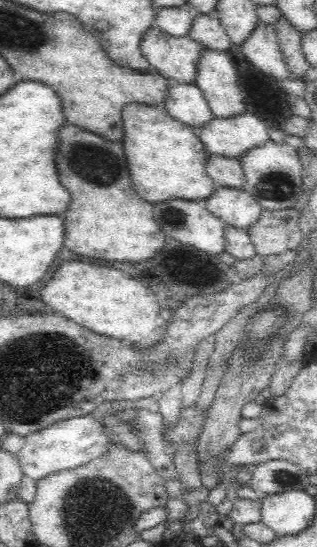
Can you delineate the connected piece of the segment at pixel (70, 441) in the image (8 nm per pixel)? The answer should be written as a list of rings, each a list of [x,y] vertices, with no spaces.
[[[90,415],[68,420],[65,423],[57,423],[55,426],[45,430],[31,433],[25,437],[22,449],[17,453],[18,463],[23,476],[29,476],[38,481],[43,476],[67,470],[75,465],[83,464],[97,456],[107,444],[107,435],[102,421],[97,421]]]

